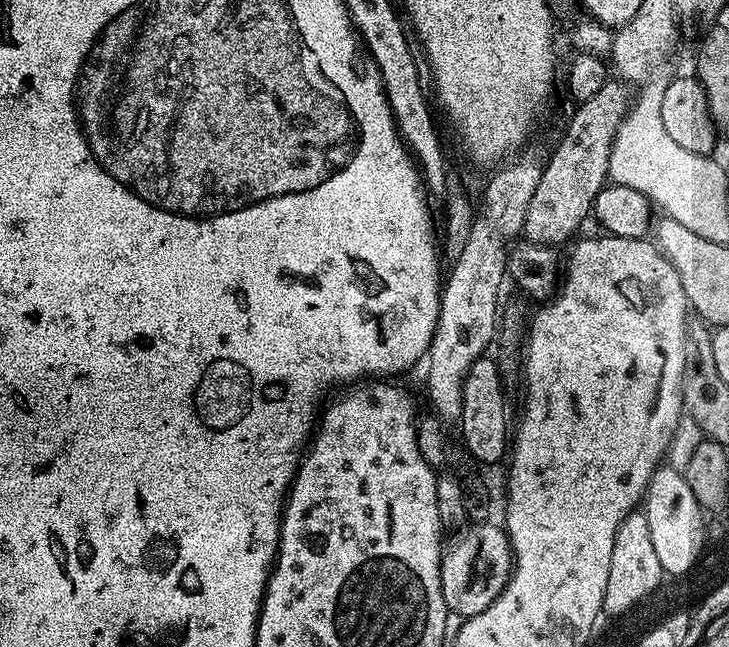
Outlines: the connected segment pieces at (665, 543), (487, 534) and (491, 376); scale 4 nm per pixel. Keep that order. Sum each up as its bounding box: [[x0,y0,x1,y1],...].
[[642,464,706,578],[440,521,514,619],[458,354,510,464]]

